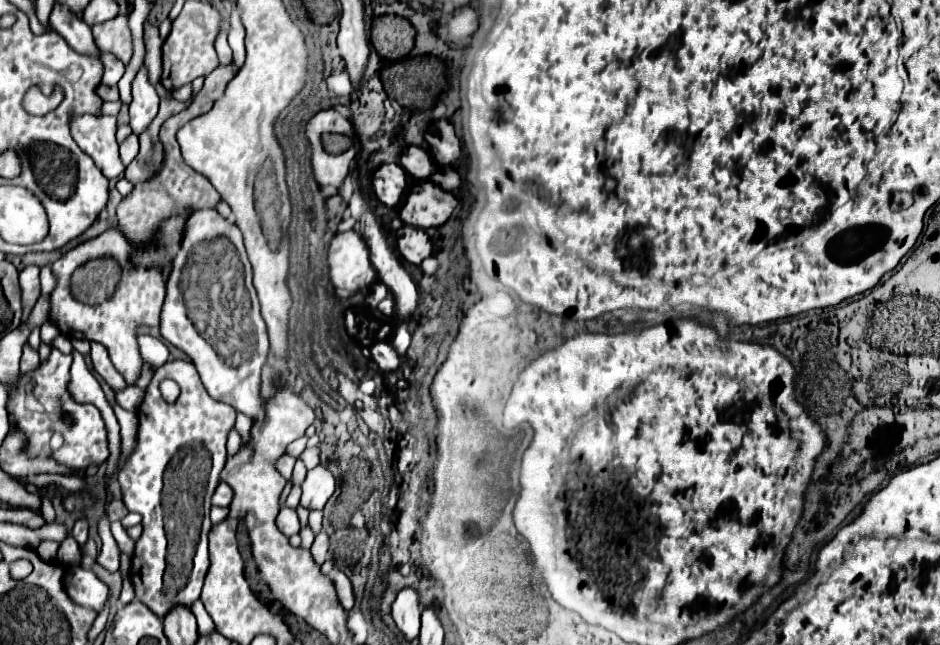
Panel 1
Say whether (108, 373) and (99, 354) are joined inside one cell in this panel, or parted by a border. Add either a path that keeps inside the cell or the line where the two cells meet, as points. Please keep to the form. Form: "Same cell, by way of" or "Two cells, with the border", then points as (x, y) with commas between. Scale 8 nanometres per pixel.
Same cell, by way of (102, 366)

